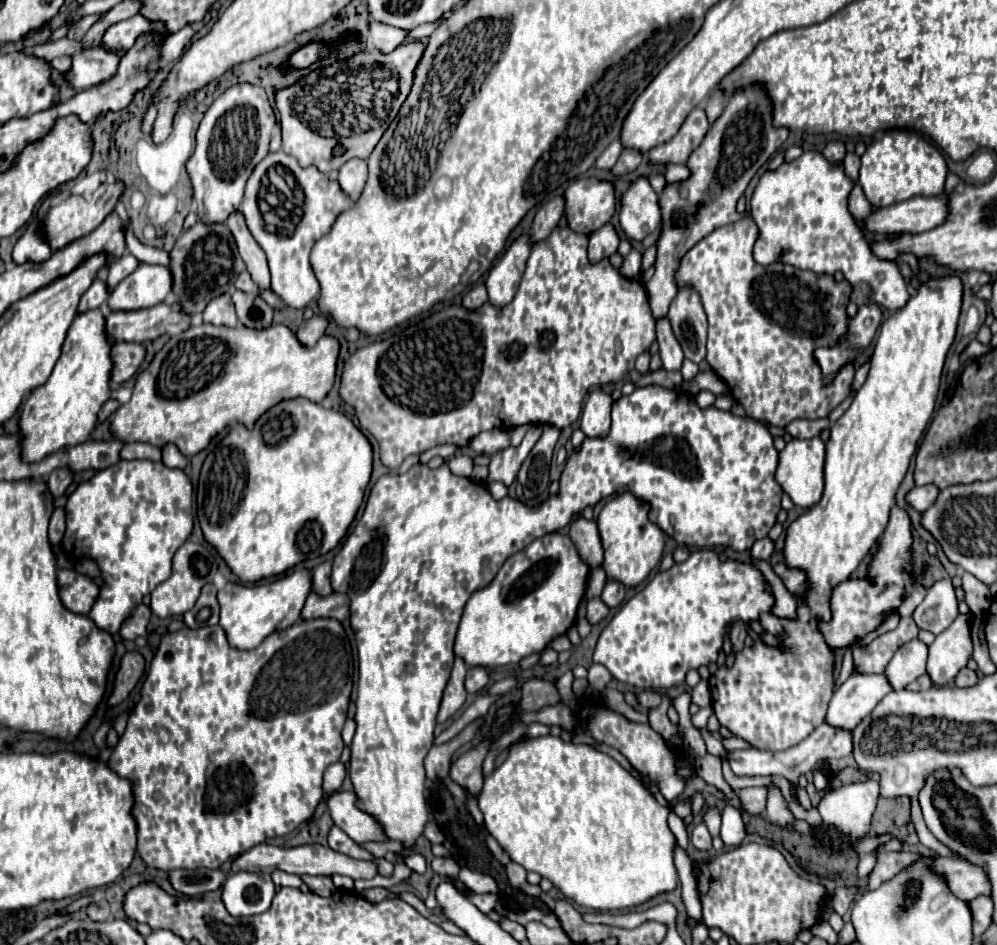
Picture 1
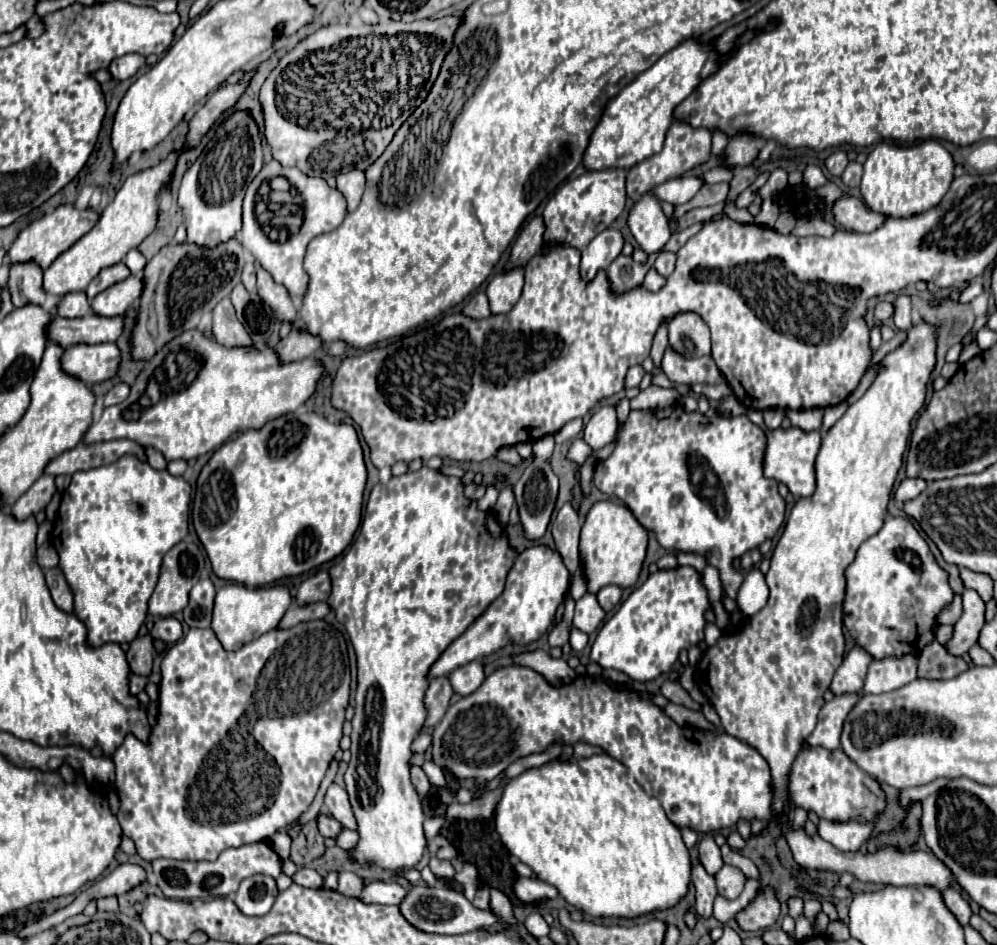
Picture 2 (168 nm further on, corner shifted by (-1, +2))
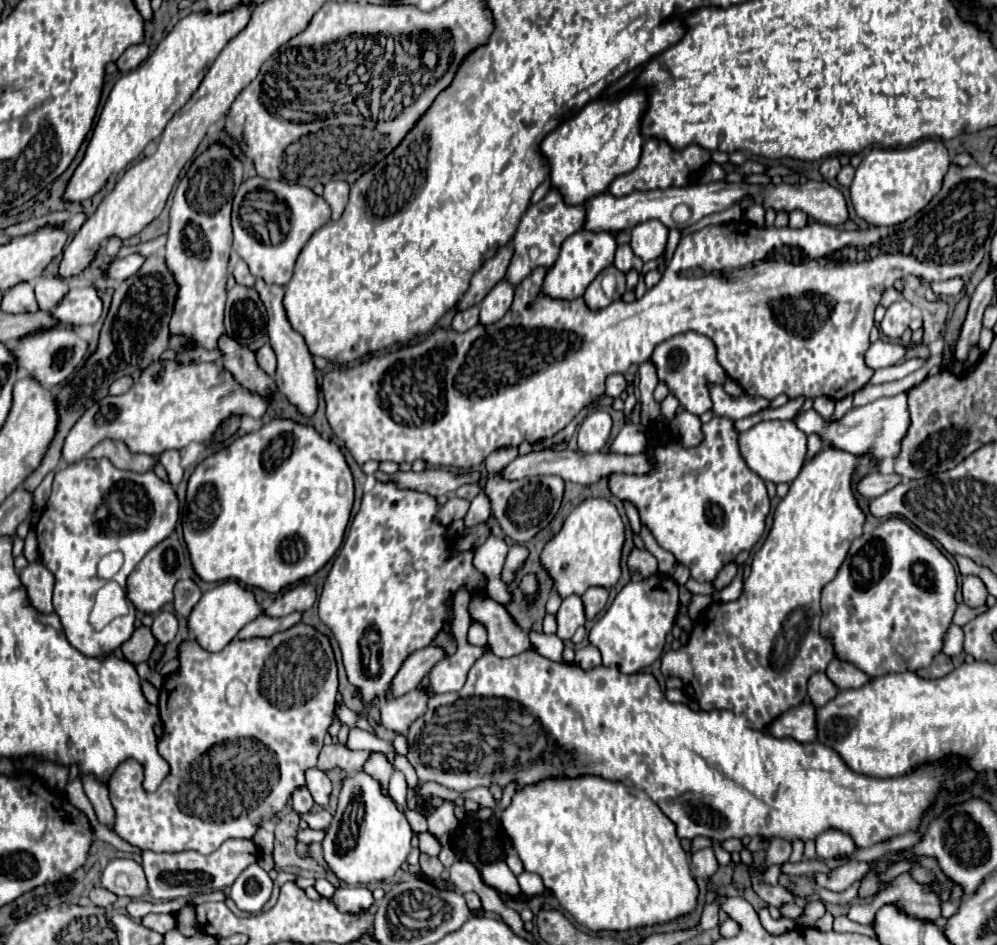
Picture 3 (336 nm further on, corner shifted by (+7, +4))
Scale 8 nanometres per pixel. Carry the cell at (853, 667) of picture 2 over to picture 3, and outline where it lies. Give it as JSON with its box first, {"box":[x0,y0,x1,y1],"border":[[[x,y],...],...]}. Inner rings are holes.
{"box":[808,672,840,706],"border":[[[816,672],[808,682],[808,696],[816,706],[828,704],[828,700],[832,700],[836,692],[840,692],[840,688],[836,688],[836,684],[832,684],[832,680],[828,680],[824,672]]]}

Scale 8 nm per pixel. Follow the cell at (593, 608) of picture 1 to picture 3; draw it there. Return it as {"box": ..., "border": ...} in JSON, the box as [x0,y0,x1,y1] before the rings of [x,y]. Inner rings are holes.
{"box":[556,596,586,642],"border":[[[580,596],[564,598],[560,610],[556,612],[556,620],[558,620],[558,638],[562,638],[564,642],[570,640],[572,634],[576,632],[576,628],[586,624],[582,598]]]}

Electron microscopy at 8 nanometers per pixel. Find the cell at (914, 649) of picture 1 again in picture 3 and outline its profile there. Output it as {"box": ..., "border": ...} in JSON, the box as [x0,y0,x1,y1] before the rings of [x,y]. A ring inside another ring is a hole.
{"box":[826,658,872,690],"border":[[[834,658],[828,664],[826,674],[842,690],[844,688],[860,688],[860,684],[868,684],[868,680],[872,680],[872,676],[868,676],[866,672],[860,672],[860,668],[856,668],[854,664],[848,664],[846,660],[840,660],[840,658]]]}

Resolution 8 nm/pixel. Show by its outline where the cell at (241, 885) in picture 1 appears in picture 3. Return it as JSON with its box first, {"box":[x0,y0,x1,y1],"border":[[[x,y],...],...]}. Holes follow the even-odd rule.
{"box":[230,864,272,912],"border":[[[258,864],[248,866],[232,884],[230,898],[244,912],[260,912],[272,894],[272,880]]]}

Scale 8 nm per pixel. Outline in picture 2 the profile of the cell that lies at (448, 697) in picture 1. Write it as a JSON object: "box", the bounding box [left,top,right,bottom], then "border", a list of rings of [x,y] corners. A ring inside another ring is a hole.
{"box":[422,676,452,732],"border":[[[446,676],[430,680],[430,686],[428,686],[426,696],[424,696],[424,706],[428,712],[426,722],[422,726],[424,732],[428,732],[430,728],[436,726],[436,722],[440,722],[440,718],[444,716],[444,710],[448,710],[450,696],[452,696],[452,686],[450,686]]]}

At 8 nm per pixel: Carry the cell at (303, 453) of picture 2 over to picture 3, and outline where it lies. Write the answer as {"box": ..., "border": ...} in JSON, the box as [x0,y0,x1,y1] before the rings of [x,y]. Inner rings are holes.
{"box":[182,418,354,592],"border":[[[274,418],[272,422],[264,424],[260,430],[240,436],[230,446],[226,446],[226,448],[218,450],[216,454],[208,456],[192,472],[192,476],[188,480],[186,504],[182,508],[184,540],[188,544],[188,552],[190,552],[190,558],[192,558],[192,566],[196,570],[196,574],[204,582],[238,580],[238,582],[244,582],[246,586],[256,586],[256,588],[262,588],[266,592],[280,592],[284,586],[294,584],[294,582],[298,582],[302,578],[312,576],[314,572],[318,572],[336,554],[336,550],[342,544],[342,538],[344,538],[344,530],[348,526],[348,520],[350,520],[352,502],[354,502],[354,478],[352,478],[352,472],[350,472],[350,468],[346,464],[346,458],[344,458],[340,446],[336,446],[330,438],[322,438],[312,426],[298,424],[298,422],[288,420],[288,418]]]}

